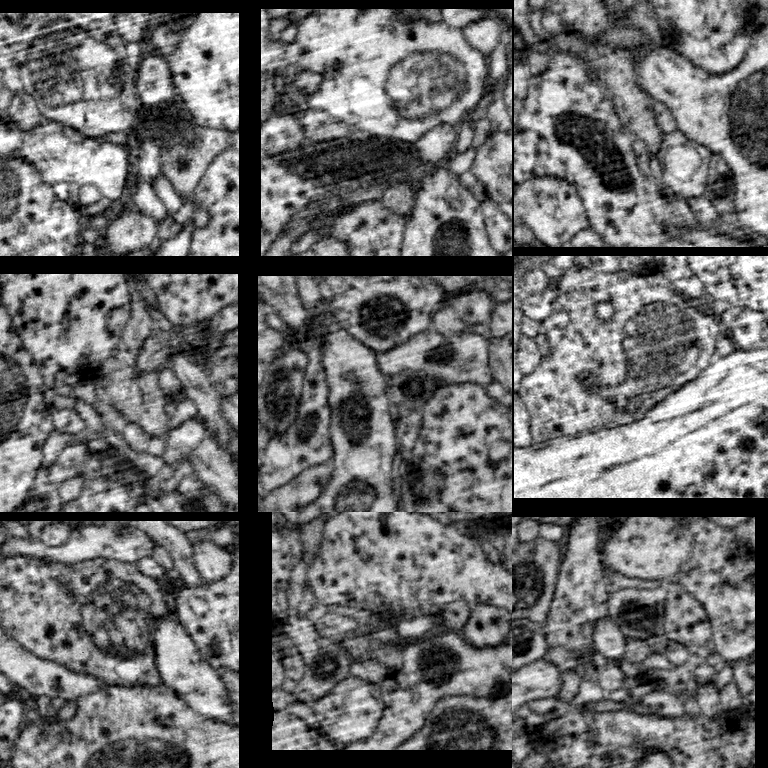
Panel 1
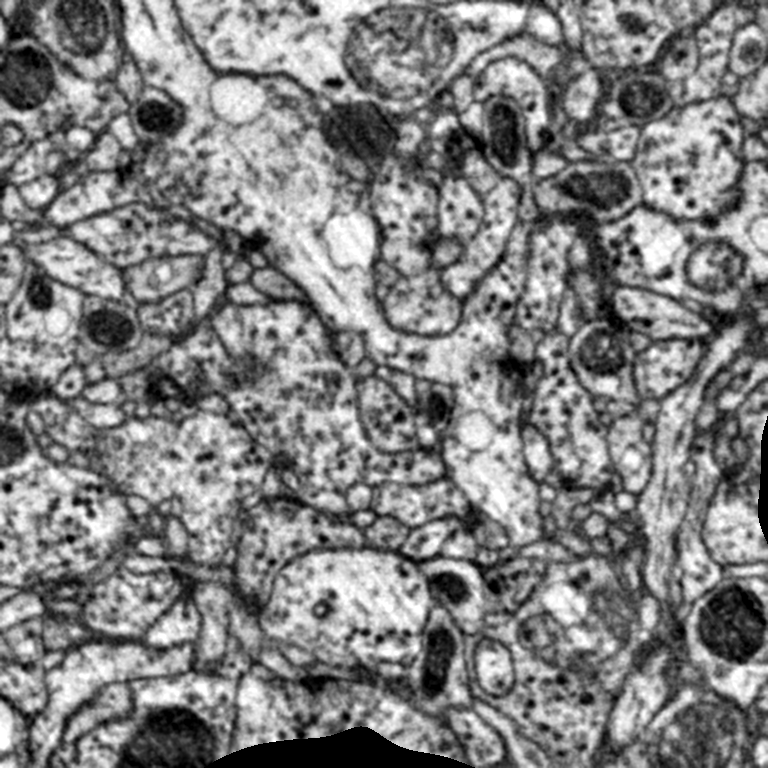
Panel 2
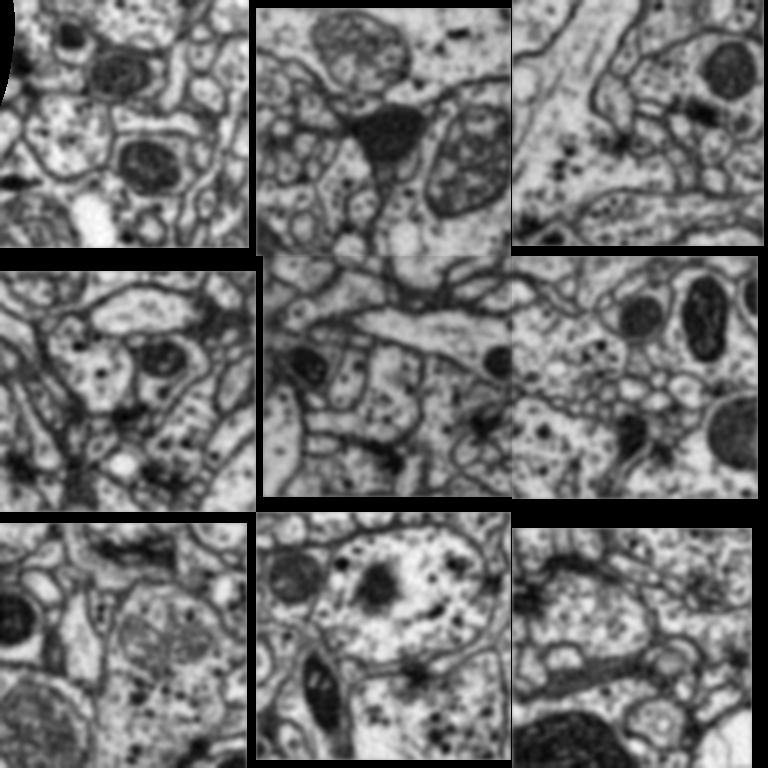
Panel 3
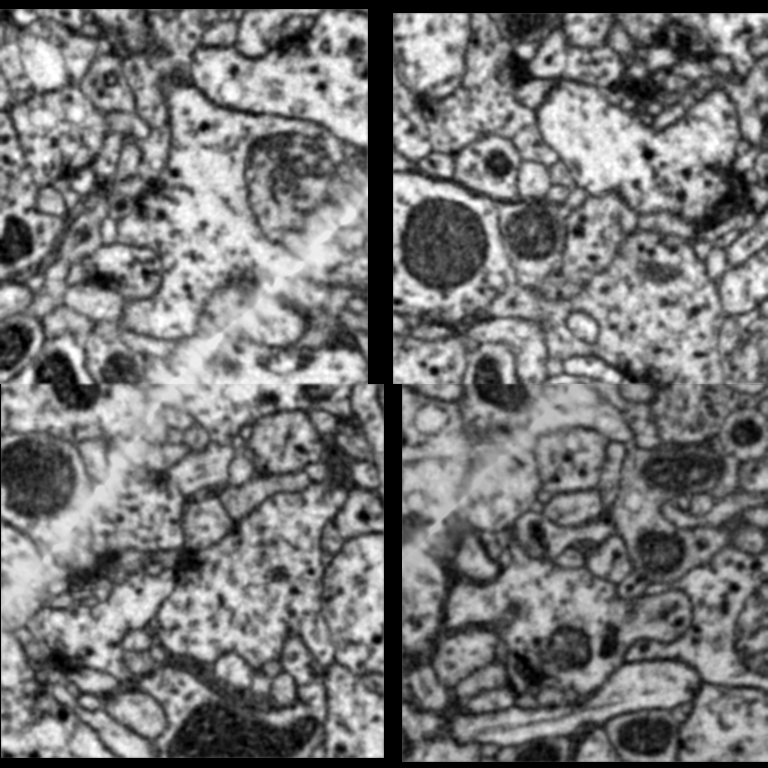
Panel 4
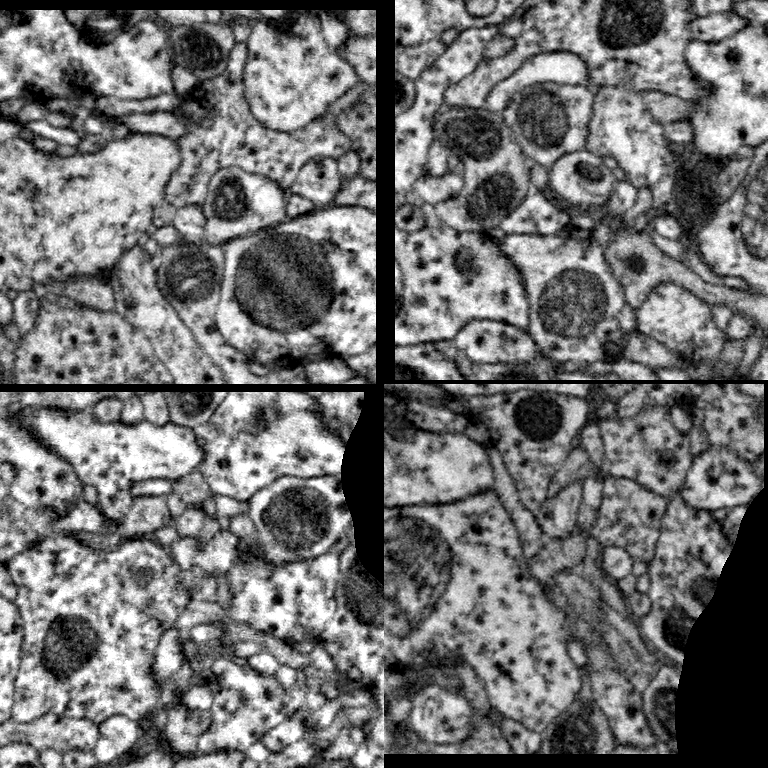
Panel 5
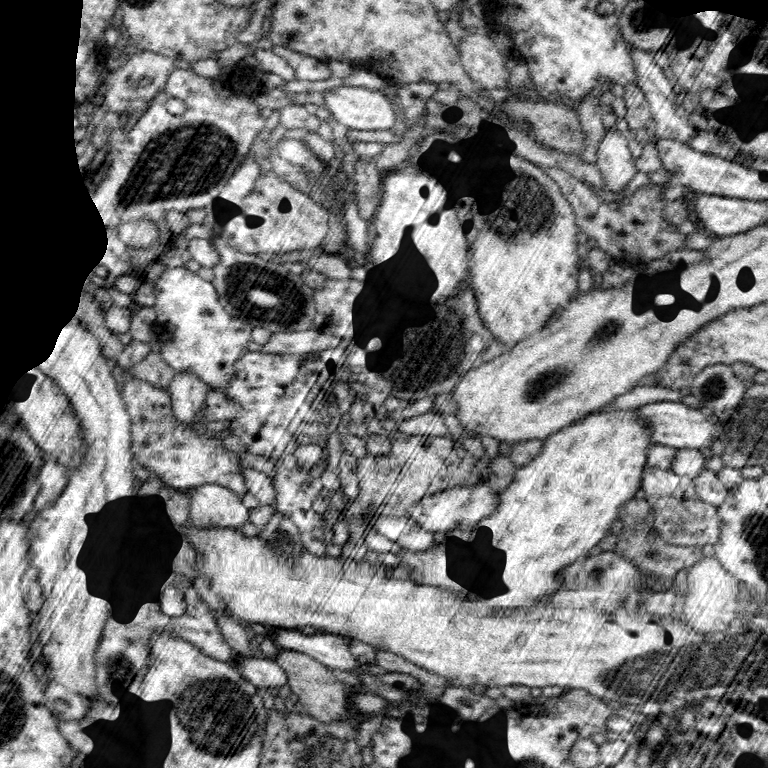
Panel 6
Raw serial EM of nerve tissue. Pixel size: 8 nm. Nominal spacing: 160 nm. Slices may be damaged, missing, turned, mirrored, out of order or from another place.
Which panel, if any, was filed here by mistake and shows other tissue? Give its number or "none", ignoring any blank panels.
6

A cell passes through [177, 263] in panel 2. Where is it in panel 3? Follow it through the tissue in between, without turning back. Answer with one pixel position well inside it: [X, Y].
[601, 270]

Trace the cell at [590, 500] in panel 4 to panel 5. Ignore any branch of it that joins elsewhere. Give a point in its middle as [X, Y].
[580, 178]

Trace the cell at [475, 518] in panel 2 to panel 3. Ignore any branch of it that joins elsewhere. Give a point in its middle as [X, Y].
[328, 523]

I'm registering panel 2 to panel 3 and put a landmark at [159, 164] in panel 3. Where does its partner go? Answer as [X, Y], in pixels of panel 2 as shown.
[596, 183]

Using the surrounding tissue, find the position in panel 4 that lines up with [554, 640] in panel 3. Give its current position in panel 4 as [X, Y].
[244, 633]

